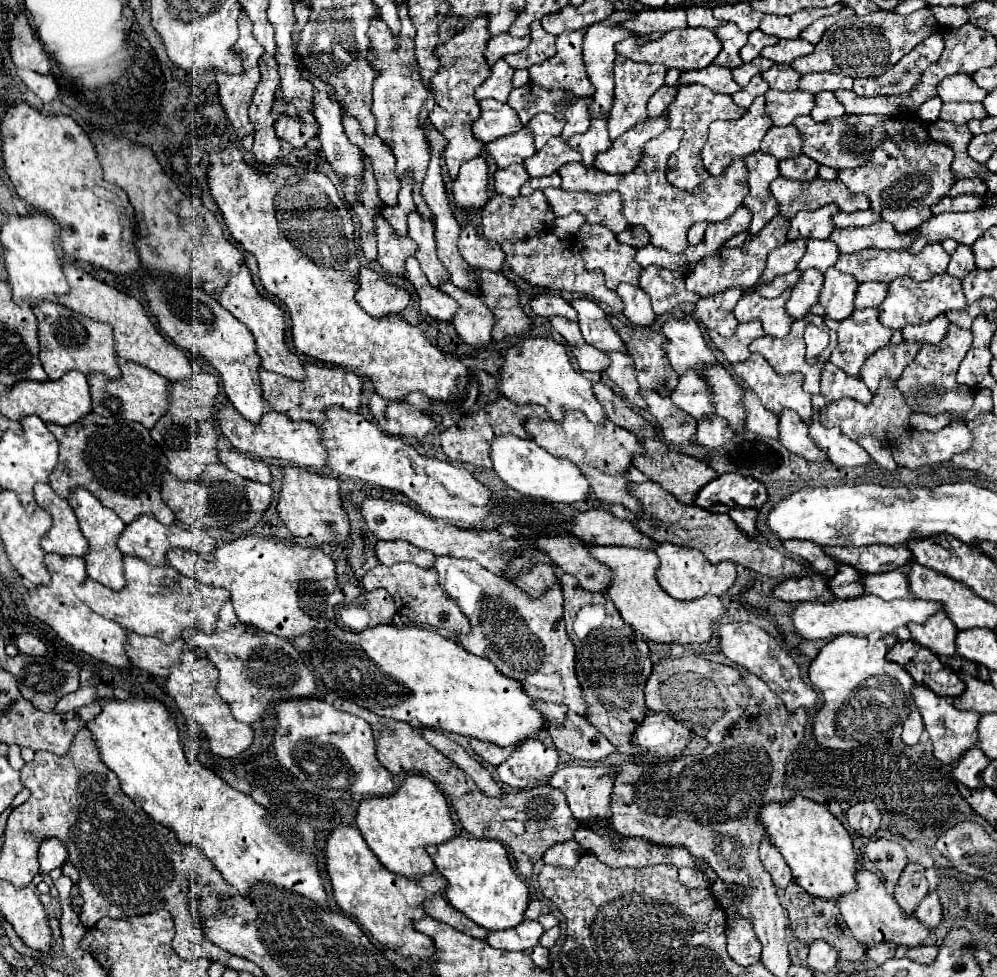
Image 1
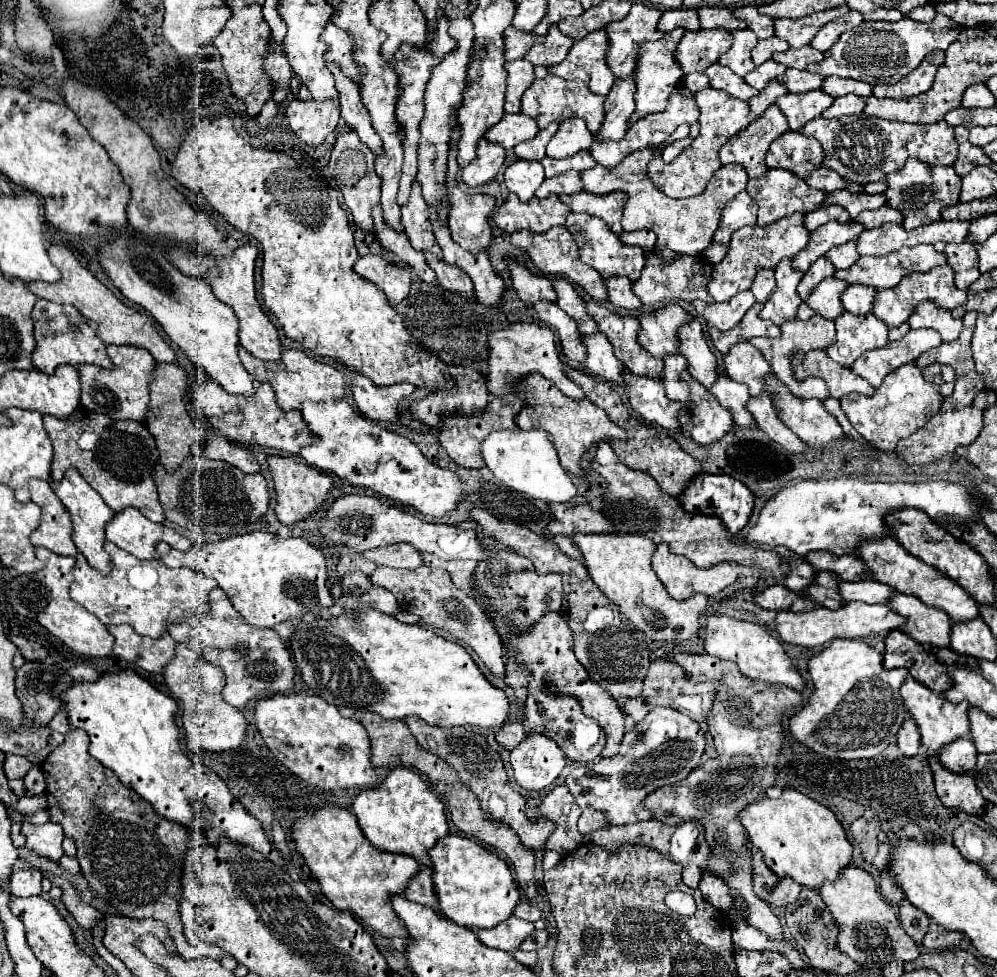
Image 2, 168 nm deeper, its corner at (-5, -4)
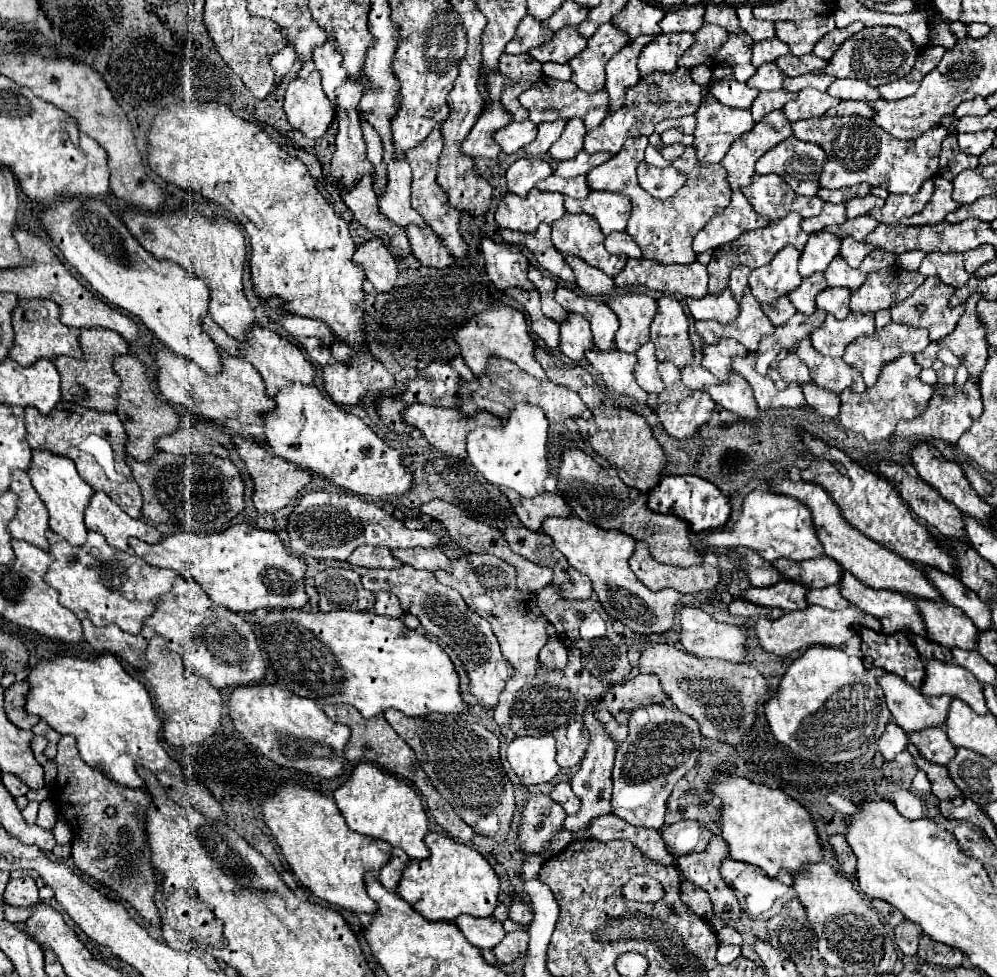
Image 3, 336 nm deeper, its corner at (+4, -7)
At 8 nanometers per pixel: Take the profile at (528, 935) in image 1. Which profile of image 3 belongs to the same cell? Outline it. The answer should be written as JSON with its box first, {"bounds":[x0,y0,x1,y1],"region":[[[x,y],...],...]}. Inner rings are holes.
{"bounds":[456,915,506,949],"region":[[[458,915],[456,925],[464,933],[464,937],[478,949],[492,949],[506,935],[502,923],[494,917],[478,919],[472,915]]]}

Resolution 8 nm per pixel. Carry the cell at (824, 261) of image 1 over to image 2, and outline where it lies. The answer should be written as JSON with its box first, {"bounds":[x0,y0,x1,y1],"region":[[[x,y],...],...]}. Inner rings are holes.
{"bounds":[827,242,859,270],"region":[[[847,242],[847,244],[831,248],[831,252],[827,252],[827,258],[835,266],[835,270],[841,270],[841,268],[849,268],[851,264],[855,264],[859,254],[855,250],[855,242]]]}

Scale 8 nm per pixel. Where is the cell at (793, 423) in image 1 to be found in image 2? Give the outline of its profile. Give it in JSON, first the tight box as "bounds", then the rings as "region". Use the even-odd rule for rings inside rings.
{"bounds":[749,394,809,454],"region":[[[761,394],[759,398],[751,398],[749,400],[749,412],[757,420],[759,428],[767,436],[771,436],[771,440],[775,440],[777,444],[781,444],[783,448],[787,448],[787,452],[803,454],[803,452],[809,450],[807,444],[803,444],[803,440],[799,440],[799,436],[795,436],[791,432],[791,428],[787,428],[783,424],[783,420],[777,414],[777,408],[775,408],[773,400],[767,394]]]}

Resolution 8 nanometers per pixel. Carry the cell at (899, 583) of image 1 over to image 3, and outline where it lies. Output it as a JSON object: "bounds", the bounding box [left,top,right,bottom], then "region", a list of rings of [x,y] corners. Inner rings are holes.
{"bounds":[806,585,850,609],"region":[[[830,585],[824,589],[814,589],[806,593],[806,601],[810,605],[820,605],[824,609],[846,609],[850,607],[850,603],[840,595],[840,587],[838,585]]]}

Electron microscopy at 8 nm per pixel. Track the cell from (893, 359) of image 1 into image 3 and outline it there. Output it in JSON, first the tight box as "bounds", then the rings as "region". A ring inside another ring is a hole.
{"bounds":[844,321,928,387],"region":[[[890,321],[884,329],[876,329],[876,333],[870,337],[870,339],[854,339],[854,343],[850,343],[850,347],[846,347],[846,355],[844,355],[844,361],[852,367],[856,367],[862,377],[864,377],[864,383],[866,387],[872,387],[874,381],[878,379],[878,373],[880,369],[898,359],[902,353],[920,353],[926,345],[928,345],[928,331],[926,329],[916,329],[916,327],[910,327],[910,325],[902,325],[902,323],[894,323]]]}

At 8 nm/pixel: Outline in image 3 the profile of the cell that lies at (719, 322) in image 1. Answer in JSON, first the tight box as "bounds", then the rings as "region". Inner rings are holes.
{"bounds":[686,291,738,323],"region":[[[722,291],[718,295],[706,295],[702,299],[686,299],[686,305],[696,321],[714,319],[720,323],[730,323],[738,315],[738,301],[730,295],[730,291]]]}

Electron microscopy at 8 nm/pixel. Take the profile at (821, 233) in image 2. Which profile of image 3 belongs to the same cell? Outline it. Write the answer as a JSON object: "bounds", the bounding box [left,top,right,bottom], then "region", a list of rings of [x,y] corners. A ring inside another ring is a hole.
{"bounds":[824,215,878,241],"region":[[[862,215],[862,217],[856,217],[856,219],[848,219],[848,221],[842,223],[842,225],[826,227],[824,231],[834,233],[834,235],[840,237],[840,239],[852,235],[856,241],[864,241],[866,235],[868,235],[870,231],[874,231],[876,227],[878,227],[878,223],[876,223],[874,217],[870,217],[870,215]]]}

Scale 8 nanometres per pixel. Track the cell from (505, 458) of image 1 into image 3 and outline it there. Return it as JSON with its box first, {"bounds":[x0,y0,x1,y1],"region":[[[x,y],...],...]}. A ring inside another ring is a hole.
{"bounds":[466,403,548,497],"region":[[[514,403],[508,421],[502,427],[476,427],[468,433],[466,449],[472,465],[496,487],[508,487],[522,497],[544,493],[544,479],[548,477],[546,437],[548,419],[538,405]]]}

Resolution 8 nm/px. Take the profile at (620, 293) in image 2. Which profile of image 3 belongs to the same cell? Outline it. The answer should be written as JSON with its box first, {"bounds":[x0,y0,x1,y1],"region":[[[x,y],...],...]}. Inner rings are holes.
{"bounds":[562,253,614,295],"region":[[[562,253],[566,263],[572,267],[574,271],[574,279],[576,279],[576,285],[578,289],[584,293],[584,295],[610,295],[612,289],[614,289],[614,281],[612,277],[608,277],[606,273],[602,273],[600,269],[596,267],[590,267],[586,265],[582,259],[578,259],[576,255],[570,255],[570,253]]]}

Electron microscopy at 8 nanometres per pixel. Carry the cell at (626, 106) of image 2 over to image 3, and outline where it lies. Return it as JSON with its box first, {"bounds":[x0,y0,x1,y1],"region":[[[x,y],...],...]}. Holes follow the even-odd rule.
{"bounds":[606,35,656,111],"region":[[[640,35],[638,39],[634,39],[634,43],[628,43],[626,47],[622,47],[622,51],[618,51],[618,55],[614,55],[608,65],[606,65],[606,91],[610,95],[610,111],[616,111],[622,105],[624,99],[624,91],[628,87],[634,87],[638,83],[638,55],[642,51],[642,47],[646,47],[648,43],[652,43],[656,37],[652,35]]]}

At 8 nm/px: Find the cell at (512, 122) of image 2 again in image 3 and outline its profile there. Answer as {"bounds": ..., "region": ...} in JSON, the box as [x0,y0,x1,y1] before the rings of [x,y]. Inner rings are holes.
{"bounds":[494,119,536,153],"region":[[[526,119],[526,121],[512,121],[510,125],[502,127],[494,135],[494,139],[502,147],[504,153],[516,153],[524,145],[528,145],[528,143],[532,143],[536,139],[536,125],[530,119]]]}

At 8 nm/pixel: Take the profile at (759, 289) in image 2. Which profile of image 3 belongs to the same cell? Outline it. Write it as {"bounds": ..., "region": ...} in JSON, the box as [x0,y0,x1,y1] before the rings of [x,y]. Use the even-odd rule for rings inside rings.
{"bounds":[728,267,750,301],"region":[[[734,267],[734,271],[730,271],[730,285],[728,285],[728,289],[732,291],[732,295],[738,301],[742,299],[744,287],[748,285],[748,275],[750,275],[748,267]]]}

